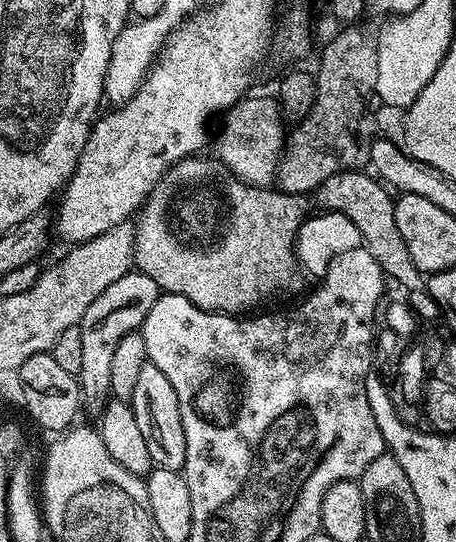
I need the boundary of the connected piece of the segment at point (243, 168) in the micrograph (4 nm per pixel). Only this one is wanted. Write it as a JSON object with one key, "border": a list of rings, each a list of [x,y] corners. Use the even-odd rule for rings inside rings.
{"border":[[[245,95],[236,101],[227,112],[223,113],[224,125],[220,133],[215,133],[215,159],[237,180],[246,184],[268,186],[276,179],[276,165],[284,155],[286,143],[286,117],[281,112],[277,97]]]}

